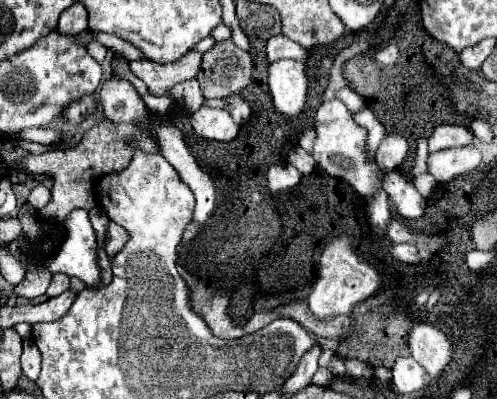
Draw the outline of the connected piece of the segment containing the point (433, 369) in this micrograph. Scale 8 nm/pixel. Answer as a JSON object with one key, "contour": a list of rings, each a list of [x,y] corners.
{"contour":[[[413,324],[407,334],[407,348],[431,378],[441,376],[445,364],[451,362],[451,338],[429,324]]]}

